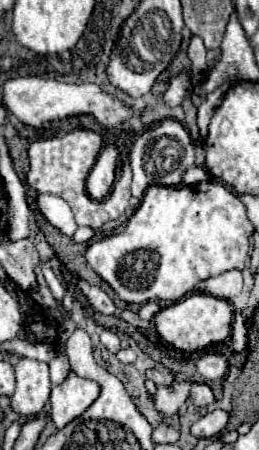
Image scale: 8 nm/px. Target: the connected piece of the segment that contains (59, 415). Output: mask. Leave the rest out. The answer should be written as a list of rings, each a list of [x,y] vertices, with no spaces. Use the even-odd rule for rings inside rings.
[[[70,372],[62,384],[52,386],[50,394],[50,418],[56,428],[64,428],[68,422],[78,418],[100,394],[100,386],[94,380],[80,378]]]

